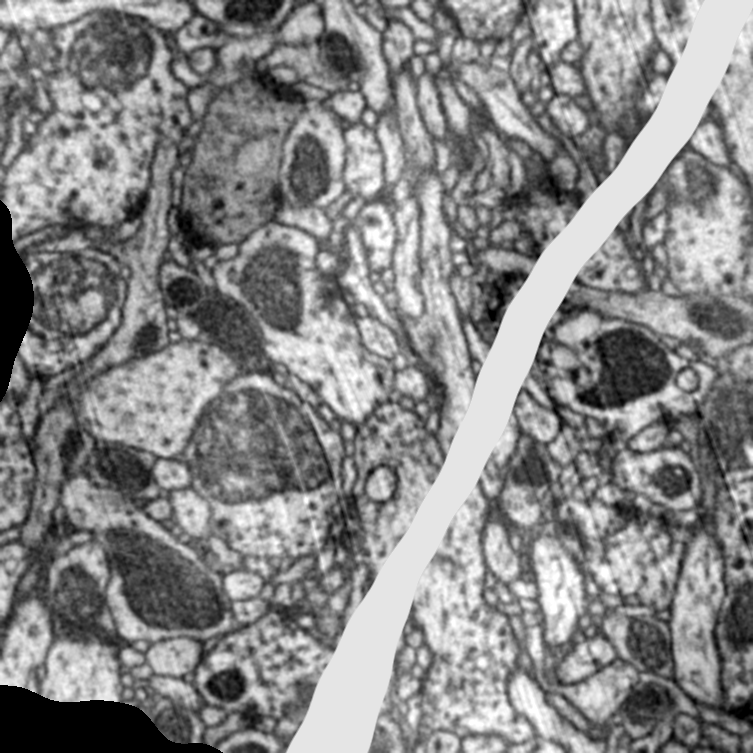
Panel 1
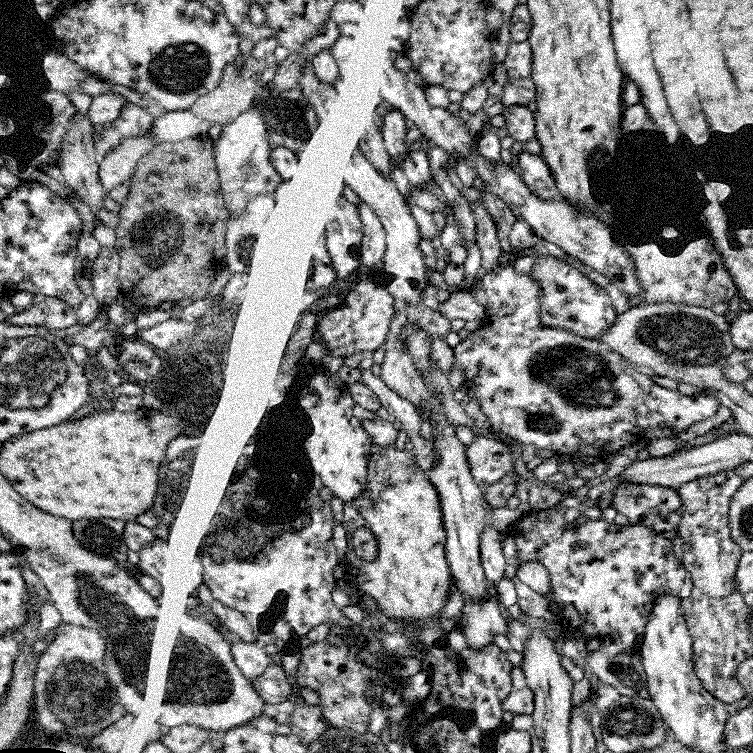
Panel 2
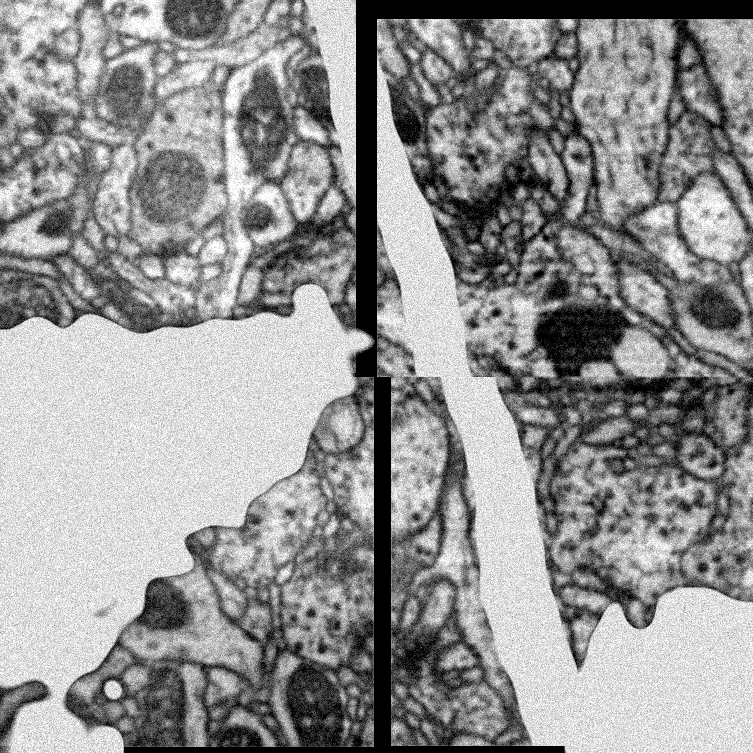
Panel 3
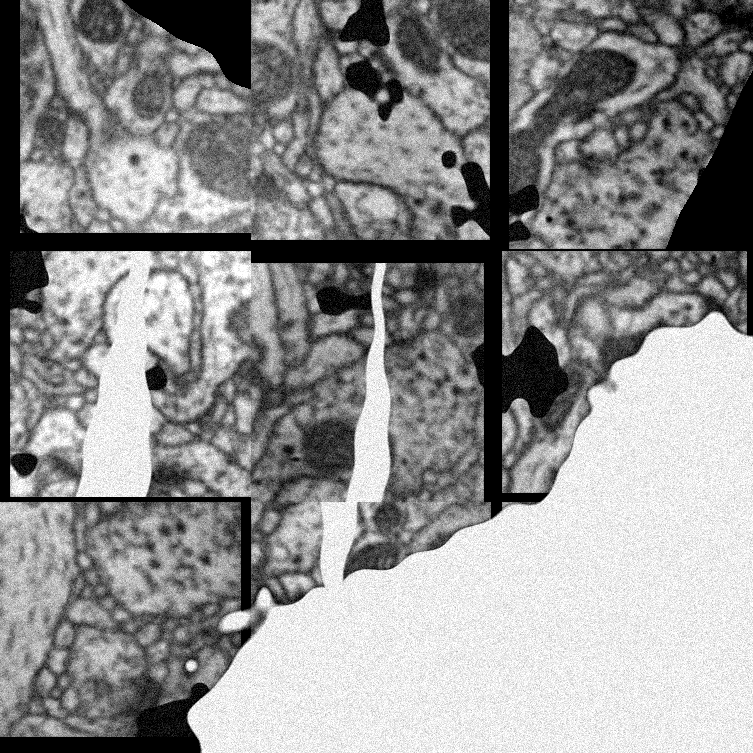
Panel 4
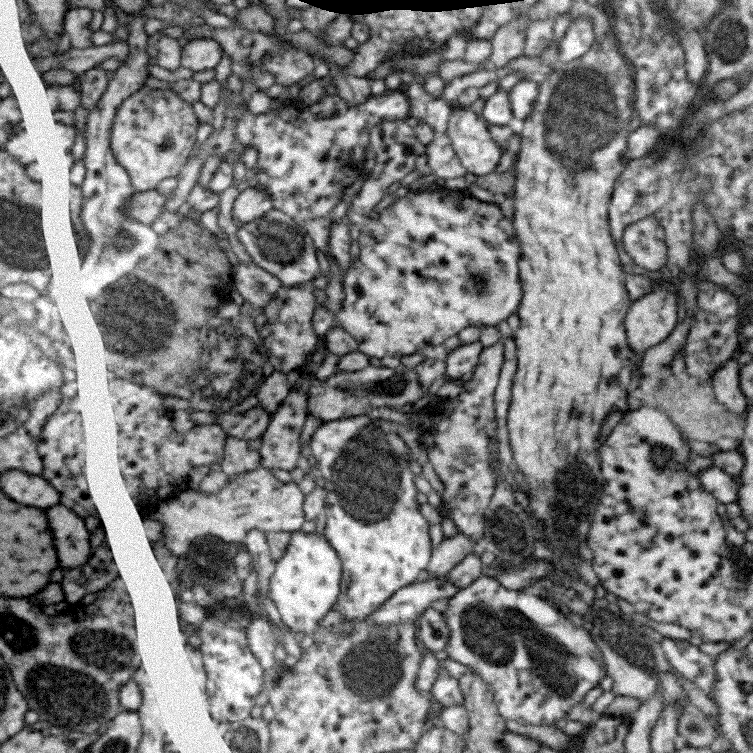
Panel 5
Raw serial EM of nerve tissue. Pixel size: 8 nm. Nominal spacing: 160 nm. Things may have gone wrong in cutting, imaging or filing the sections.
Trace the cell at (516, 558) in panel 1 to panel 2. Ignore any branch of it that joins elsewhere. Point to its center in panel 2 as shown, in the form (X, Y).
(481, 622)

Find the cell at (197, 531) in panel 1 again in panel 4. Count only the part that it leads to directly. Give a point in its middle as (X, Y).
(328, 78)

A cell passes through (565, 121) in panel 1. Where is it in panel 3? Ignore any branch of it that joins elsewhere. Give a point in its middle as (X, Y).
(563, 334)

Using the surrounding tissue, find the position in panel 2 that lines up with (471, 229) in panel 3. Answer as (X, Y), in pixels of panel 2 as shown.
(439, 274)

